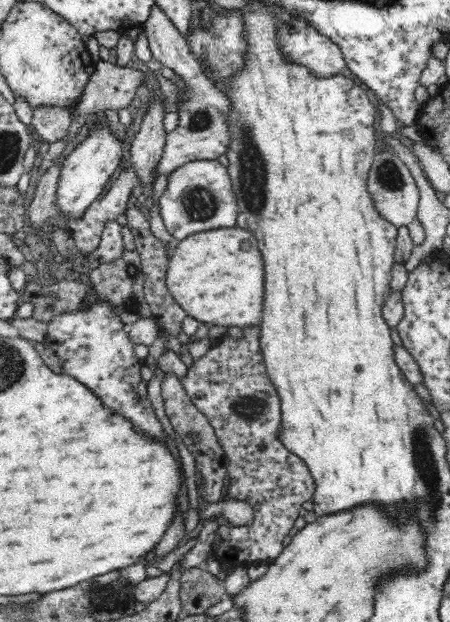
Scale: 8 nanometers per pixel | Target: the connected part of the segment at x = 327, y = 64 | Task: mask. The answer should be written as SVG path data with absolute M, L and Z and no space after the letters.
M307 23L300 29L284 31L280 40L290 59L314 69L318 75L333 75L347 66L339 45Z

